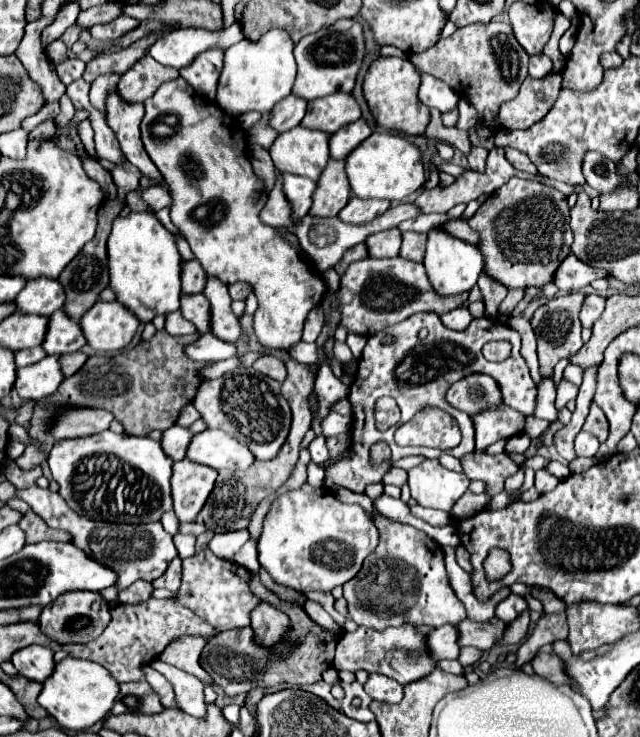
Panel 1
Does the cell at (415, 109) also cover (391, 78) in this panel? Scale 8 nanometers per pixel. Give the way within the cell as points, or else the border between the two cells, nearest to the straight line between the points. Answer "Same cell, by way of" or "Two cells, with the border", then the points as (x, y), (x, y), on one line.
Same cell, by way of (402, 92)

